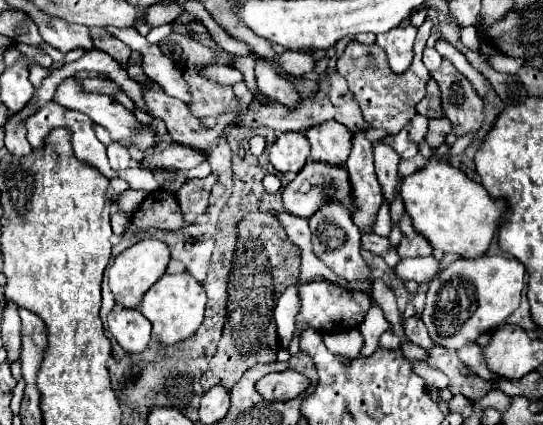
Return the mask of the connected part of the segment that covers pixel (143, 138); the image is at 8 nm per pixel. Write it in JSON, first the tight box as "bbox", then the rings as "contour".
{"bbox":[54,77,156,155],"contour":[[[70,77],[70,79],[64,79],[60,83],[60,87],[56,89],[56,95],[54,95],[54,101],[64,105],[64,107],[72,107],[76,111],[82,111],[86,113],[94,123],[106,127],[112,135],[112,141],[116,143],[124,143],[124,145],[136,145],[138,149],[142,149],[146,155],[150,155],[156,147],[156,131],[150,129],[150,125],[142,123],[136,119],[136,115],[132,111],[128,111],[122,103],[116,103],[112,97],[108,95],[98,95],[98,93],[86,93],[80,89],[80,83],[76,77]]]}

